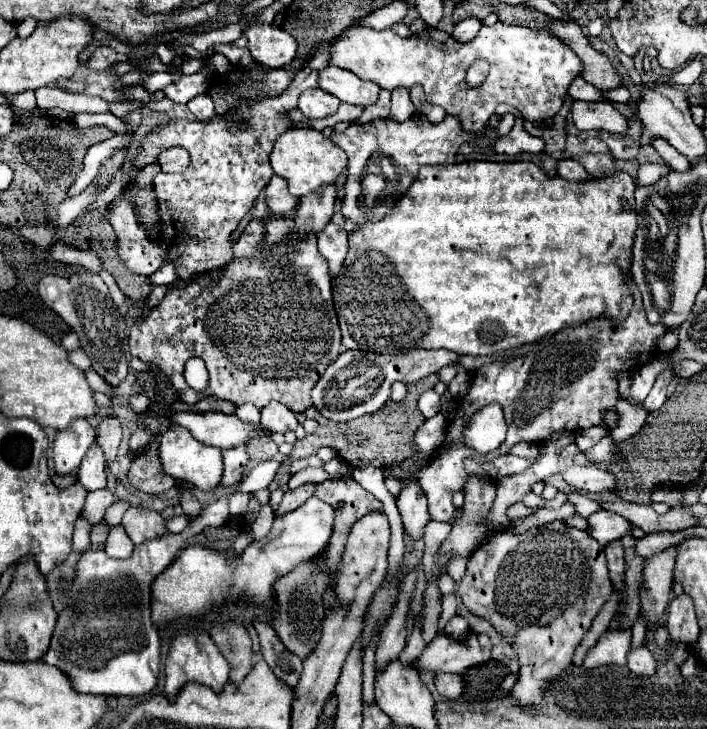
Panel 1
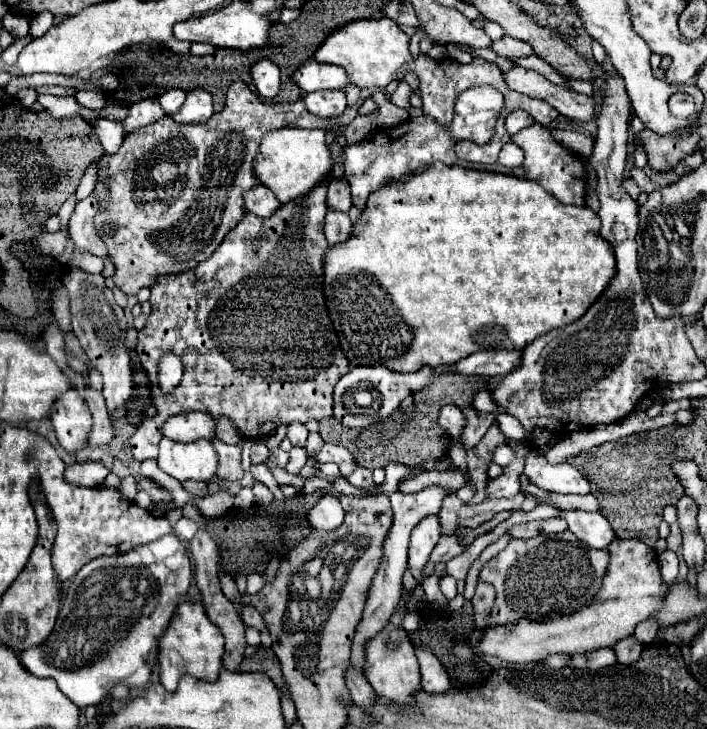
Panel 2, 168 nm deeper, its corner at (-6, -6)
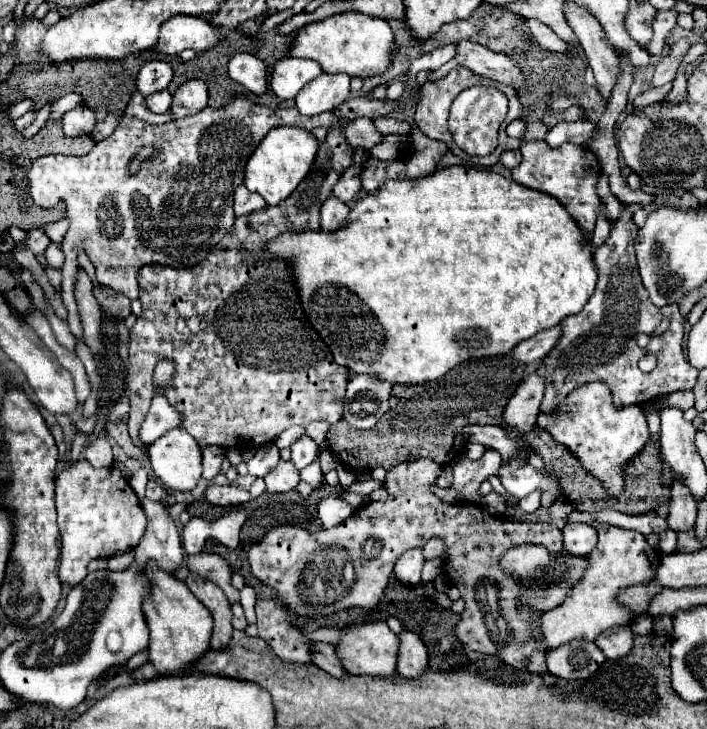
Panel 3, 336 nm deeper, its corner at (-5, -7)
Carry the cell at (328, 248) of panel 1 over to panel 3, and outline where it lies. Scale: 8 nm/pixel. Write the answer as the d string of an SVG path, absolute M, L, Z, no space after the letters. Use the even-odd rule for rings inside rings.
M328 197L326 203L322 205L322 211L320 211L322 231L326 231L326 233L338 231L344 225L344 221L348 219L348 213L350 213L348 205L344 205L342 201L338 201L334 197Z

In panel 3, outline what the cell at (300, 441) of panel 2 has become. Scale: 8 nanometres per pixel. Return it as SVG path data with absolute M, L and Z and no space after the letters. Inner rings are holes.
M302 435L300 439L296 439L290 451L292 451L292 461L296 469L304 469L308 463L312 463L318 457L318 445L308 435Z

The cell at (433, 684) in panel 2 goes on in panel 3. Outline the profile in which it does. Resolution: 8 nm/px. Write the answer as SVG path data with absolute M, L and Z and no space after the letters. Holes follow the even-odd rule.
M402 631L400 639L402 639L402 651L400 651L400 661L398 661L398 675L406 679L422 677L428 669L426 645L412 631Z

